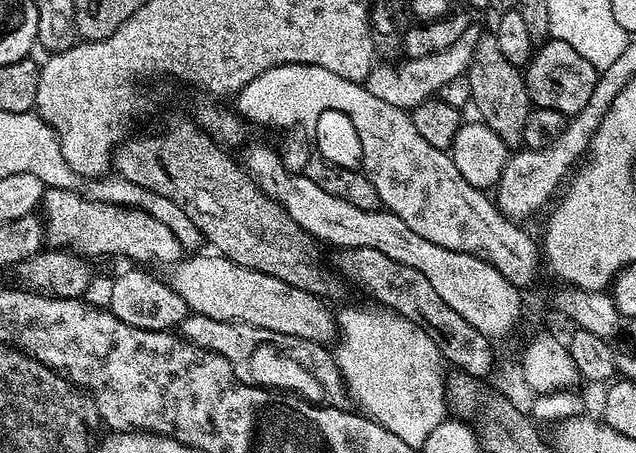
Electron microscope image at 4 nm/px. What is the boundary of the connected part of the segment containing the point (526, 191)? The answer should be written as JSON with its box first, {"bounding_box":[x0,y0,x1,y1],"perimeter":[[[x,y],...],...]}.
{"bounding_box":[495,92,611,220],"perimeter":[[[593,92],[593,98],[572,117],[565,125],[559,138],[549,147],[539,150],[528,148],[520,149],[519,153],[512,153],[502,170],[502,176],[495,187],[495,204],[500,212],[508,219],[521,220],[521,217],[529,215],[539,209],[558,188],[561,178],[569,168],[590,149],[592,138],[599,129],[604,115],[611,108],[610,104],[597,106],[597,93]]]}

